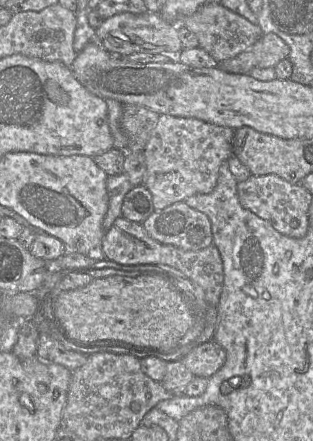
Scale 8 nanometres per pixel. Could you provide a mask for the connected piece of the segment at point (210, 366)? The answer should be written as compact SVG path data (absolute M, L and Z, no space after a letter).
M211 340L187 352L180 361L194 376L208 379L224 365L226 352L216 341Z

